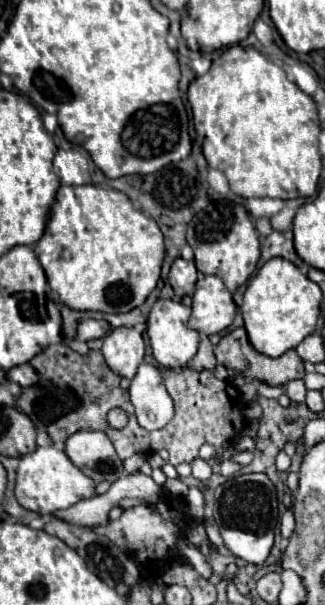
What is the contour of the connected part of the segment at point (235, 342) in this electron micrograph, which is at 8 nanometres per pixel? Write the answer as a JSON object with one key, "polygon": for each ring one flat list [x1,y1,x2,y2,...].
{"polygon":[[243,327,233,329,233,331,227,333,225,337,221,337,221,341,219,341,217,347,215,347,215,357,217,357,217,361,219,361,221,365,225,365,229,371,239,373,239,375,243,375,245,379,259,379,259,381,263,381,263,383,267,383,267,385,285,385,287,381,291,381,291,379,303,379,303,375,305,375,303,361,301,361,301,357,295,353,295,349,287,351,285,355,281,355,281,357,277,357,277,359,267,357,267,355,263,355,263,353,257,353,257,351,251,347,251,343,249,343]]}

